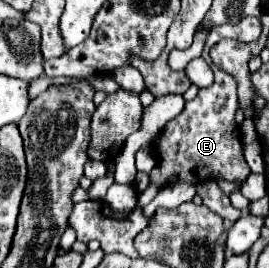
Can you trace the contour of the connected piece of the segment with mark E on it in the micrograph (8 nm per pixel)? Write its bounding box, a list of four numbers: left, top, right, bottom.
[151,25,249,185]

